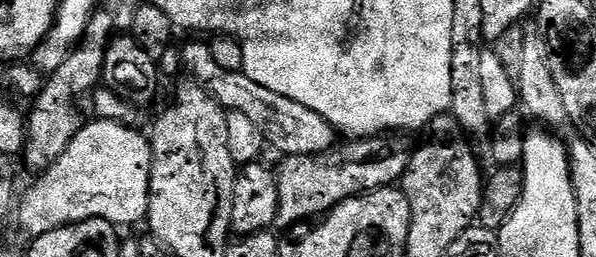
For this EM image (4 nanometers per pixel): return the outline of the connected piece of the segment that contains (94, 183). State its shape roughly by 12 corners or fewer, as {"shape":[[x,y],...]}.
{"shape":[[90,119],[21,196],[30,237],[149,215],[153,146]]}

